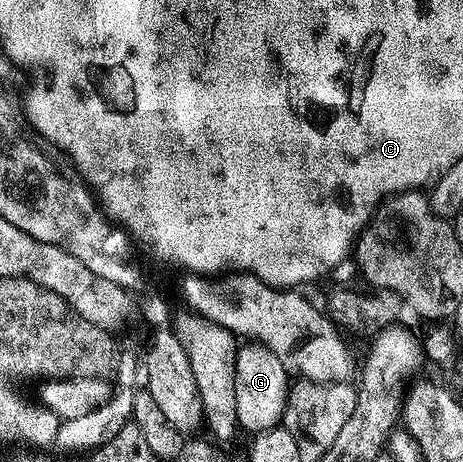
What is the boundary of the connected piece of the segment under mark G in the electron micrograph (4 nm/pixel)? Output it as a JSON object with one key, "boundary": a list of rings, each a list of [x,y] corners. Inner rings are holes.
{"boundary":[[[242,345],[237,351],[231,381],[235,384],[235,416],[242,431],[245,429],[249,436],[256,436],[282,425],[291,375],[283,368],[283,364],[279,364],[279,358],[273,352],[266,346]]]}

